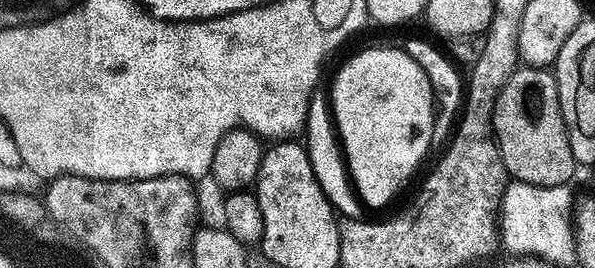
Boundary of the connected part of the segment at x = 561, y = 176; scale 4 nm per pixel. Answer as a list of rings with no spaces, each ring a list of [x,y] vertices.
[[[518,67],[496,101],[492,131],[512,181],[538,187],[568,185],[578,172],[558,99],[556,74],[548,67]]]

